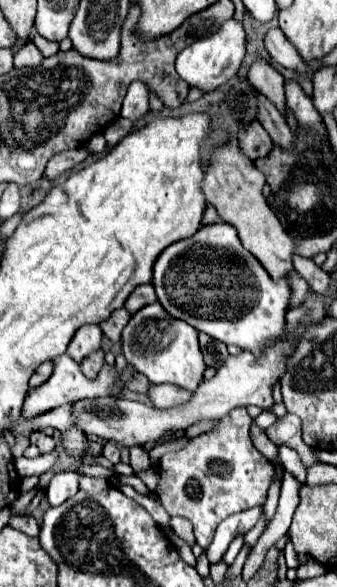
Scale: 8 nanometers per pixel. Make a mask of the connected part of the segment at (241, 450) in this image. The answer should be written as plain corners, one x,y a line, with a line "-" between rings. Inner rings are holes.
233,408
215,428
190,439
184,448
166,453
159,460
161,482
157,496
171,516
187,518
193,524
195,538
201,548
211,544
221,520
235,512
265,504
267,490
273,480
273,466
249,438
251,420
253,418
245,408
-
229,416
233,416
233,420
229,420

